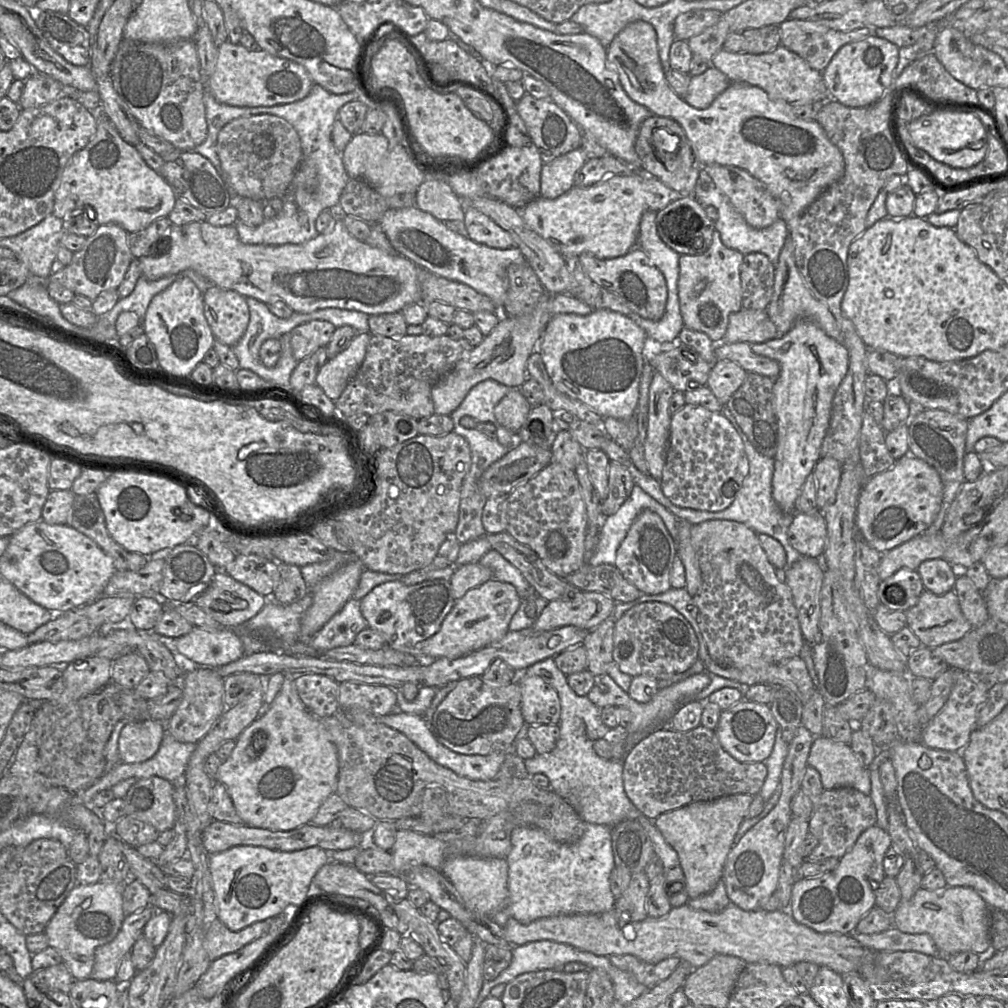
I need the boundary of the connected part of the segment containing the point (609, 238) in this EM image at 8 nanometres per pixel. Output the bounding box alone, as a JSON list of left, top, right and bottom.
[520,174,682,259]

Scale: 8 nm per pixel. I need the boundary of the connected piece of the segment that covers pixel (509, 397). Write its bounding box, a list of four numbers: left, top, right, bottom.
[494,388,532,435]

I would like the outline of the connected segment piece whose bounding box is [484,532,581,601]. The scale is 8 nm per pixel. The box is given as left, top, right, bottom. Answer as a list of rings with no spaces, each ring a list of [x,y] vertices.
[[[507,532],[486,533],[484,537],[491,544],[491,549],[499,552],[517,568],[537,595],[544,599],[571,600],[581,591],[551,572],[534,550],[519,543]]]

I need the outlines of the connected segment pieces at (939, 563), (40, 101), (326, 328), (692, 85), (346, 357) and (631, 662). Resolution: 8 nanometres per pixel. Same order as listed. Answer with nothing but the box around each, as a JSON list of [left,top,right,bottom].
[[916,558,959,595],[17,72,62,109],[291,320,336,362],[685,66,732,109],[315,333,370,400],[613,601,699,680]]

